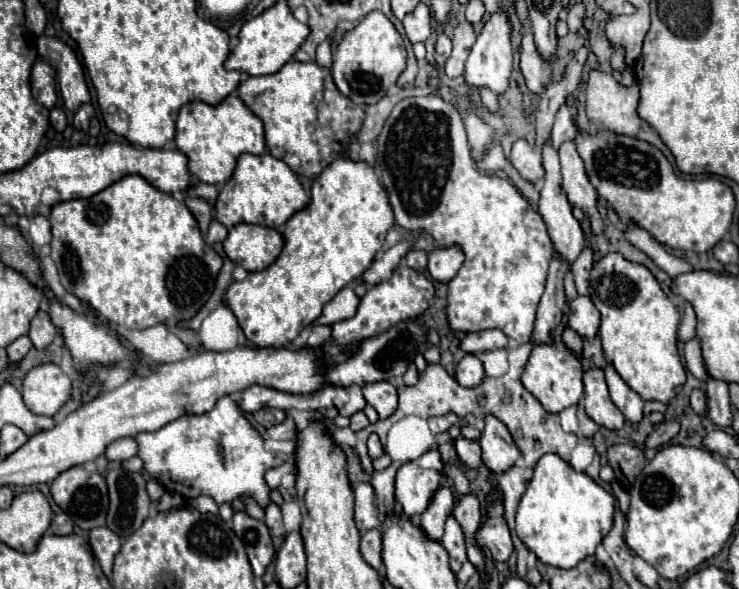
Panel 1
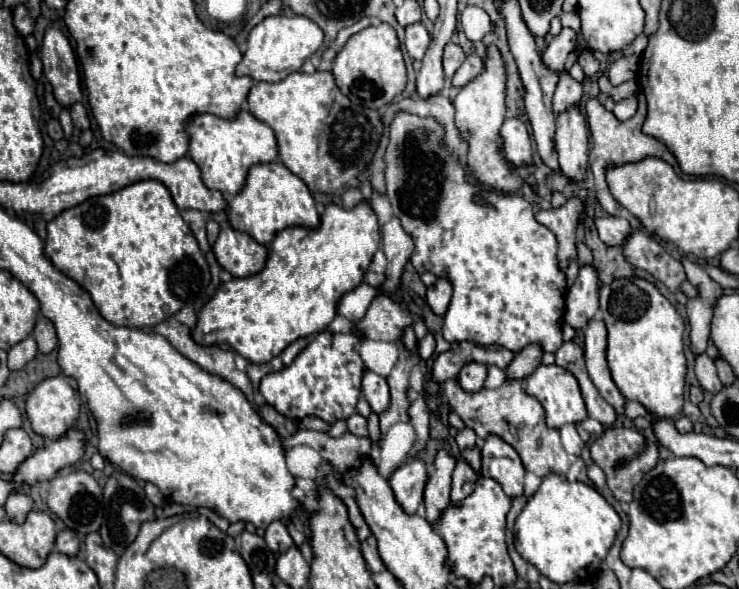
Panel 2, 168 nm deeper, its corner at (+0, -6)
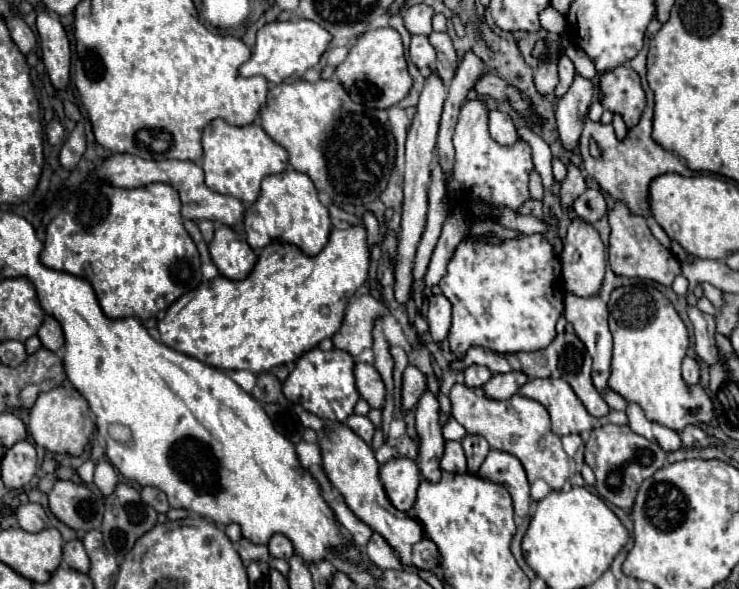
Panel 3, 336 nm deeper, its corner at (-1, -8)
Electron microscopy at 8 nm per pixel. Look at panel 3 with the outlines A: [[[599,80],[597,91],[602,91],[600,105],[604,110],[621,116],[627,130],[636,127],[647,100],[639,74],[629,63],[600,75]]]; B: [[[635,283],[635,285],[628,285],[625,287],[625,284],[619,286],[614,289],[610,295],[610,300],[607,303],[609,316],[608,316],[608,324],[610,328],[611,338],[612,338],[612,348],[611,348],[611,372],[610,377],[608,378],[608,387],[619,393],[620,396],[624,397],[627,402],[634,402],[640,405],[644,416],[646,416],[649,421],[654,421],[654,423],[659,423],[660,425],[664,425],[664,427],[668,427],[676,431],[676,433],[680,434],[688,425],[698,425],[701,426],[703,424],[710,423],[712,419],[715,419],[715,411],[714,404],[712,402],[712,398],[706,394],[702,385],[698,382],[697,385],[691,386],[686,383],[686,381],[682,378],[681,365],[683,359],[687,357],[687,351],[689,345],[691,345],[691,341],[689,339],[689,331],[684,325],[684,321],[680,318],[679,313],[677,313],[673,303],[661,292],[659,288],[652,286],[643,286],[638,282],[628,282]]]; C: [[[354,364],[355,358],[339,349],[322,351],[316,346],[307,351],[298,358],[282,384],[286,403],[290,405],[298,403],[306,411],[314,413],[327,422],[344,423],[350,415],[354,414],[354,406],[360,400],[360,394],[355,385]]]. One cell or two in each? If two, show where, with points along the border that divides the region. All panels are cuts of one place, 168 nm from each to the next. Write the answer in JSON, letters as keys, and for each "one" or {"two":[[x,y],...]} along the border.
{"A":"one","B":"one","C":"one"}

